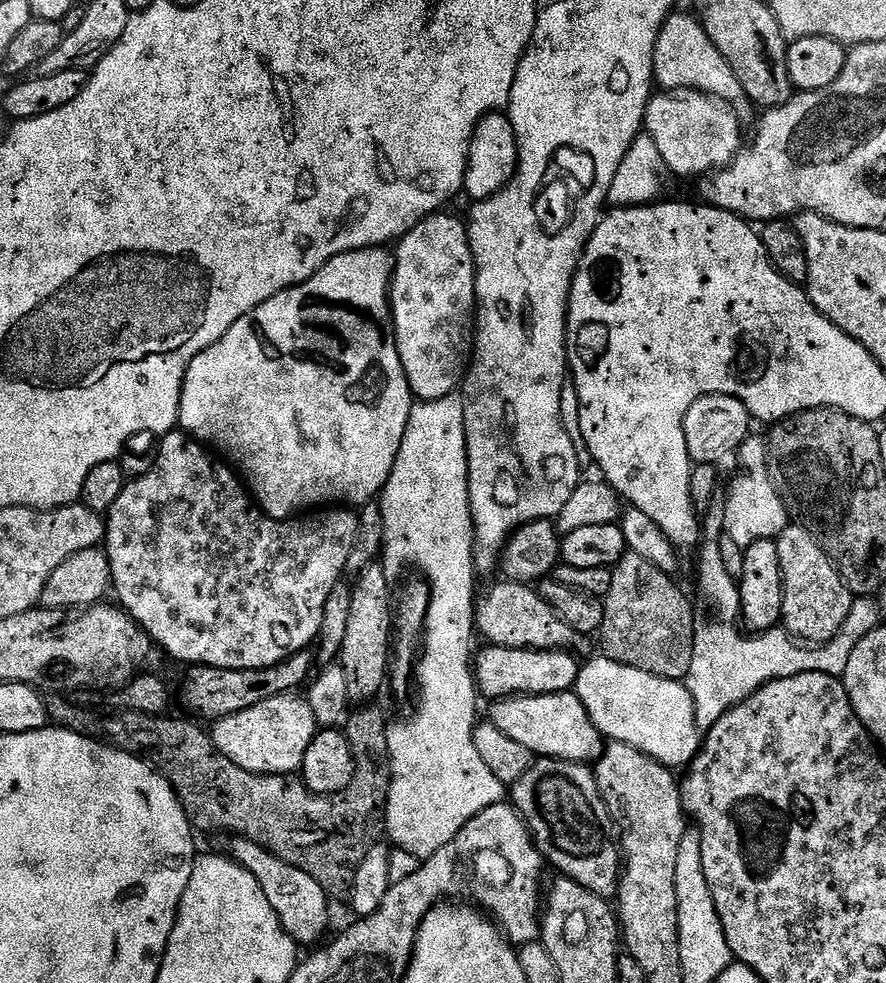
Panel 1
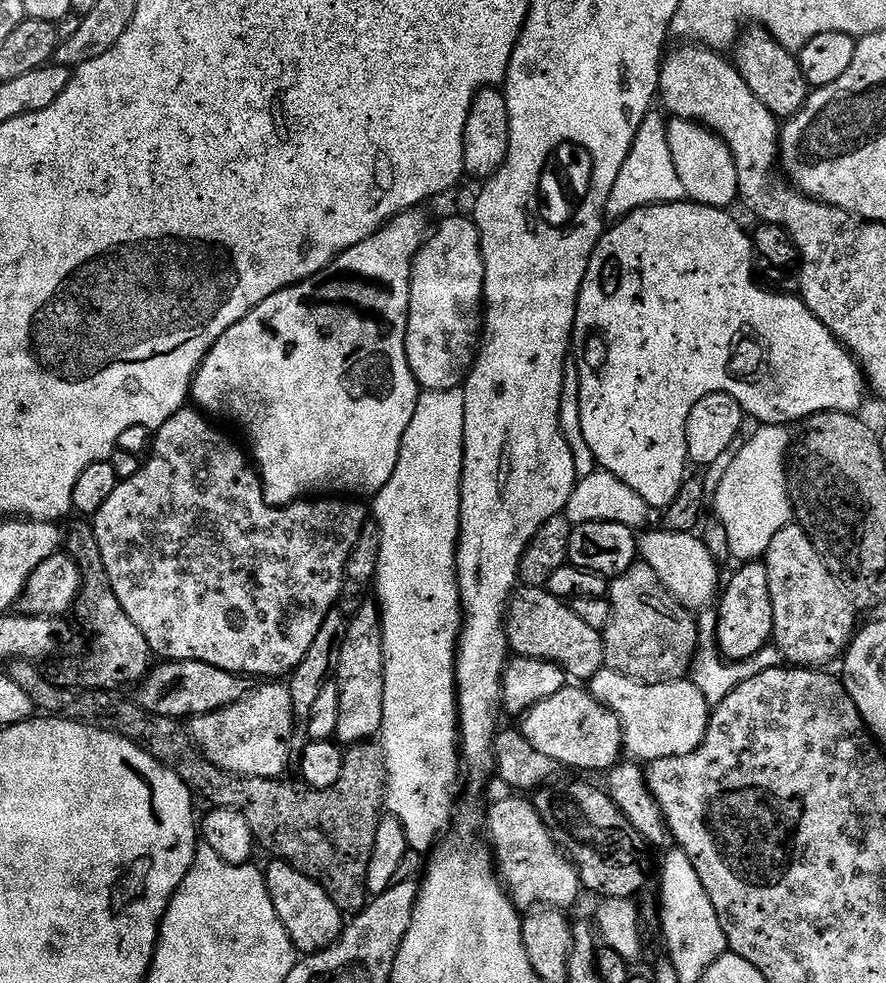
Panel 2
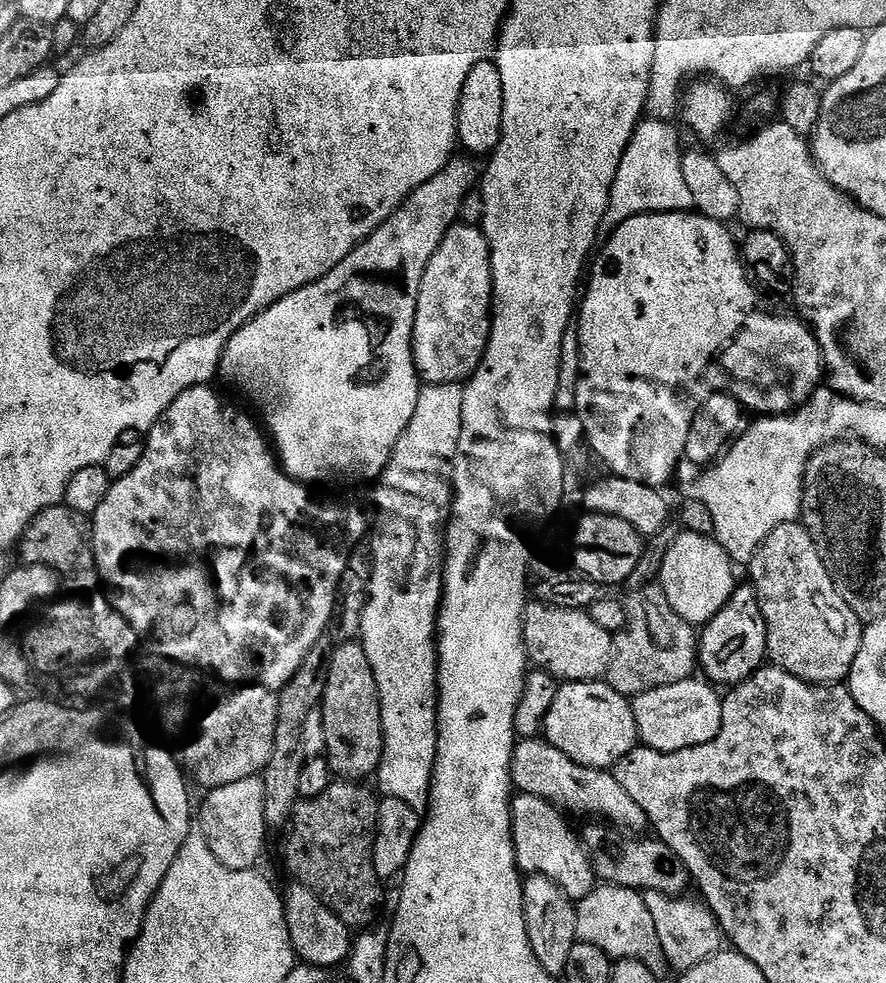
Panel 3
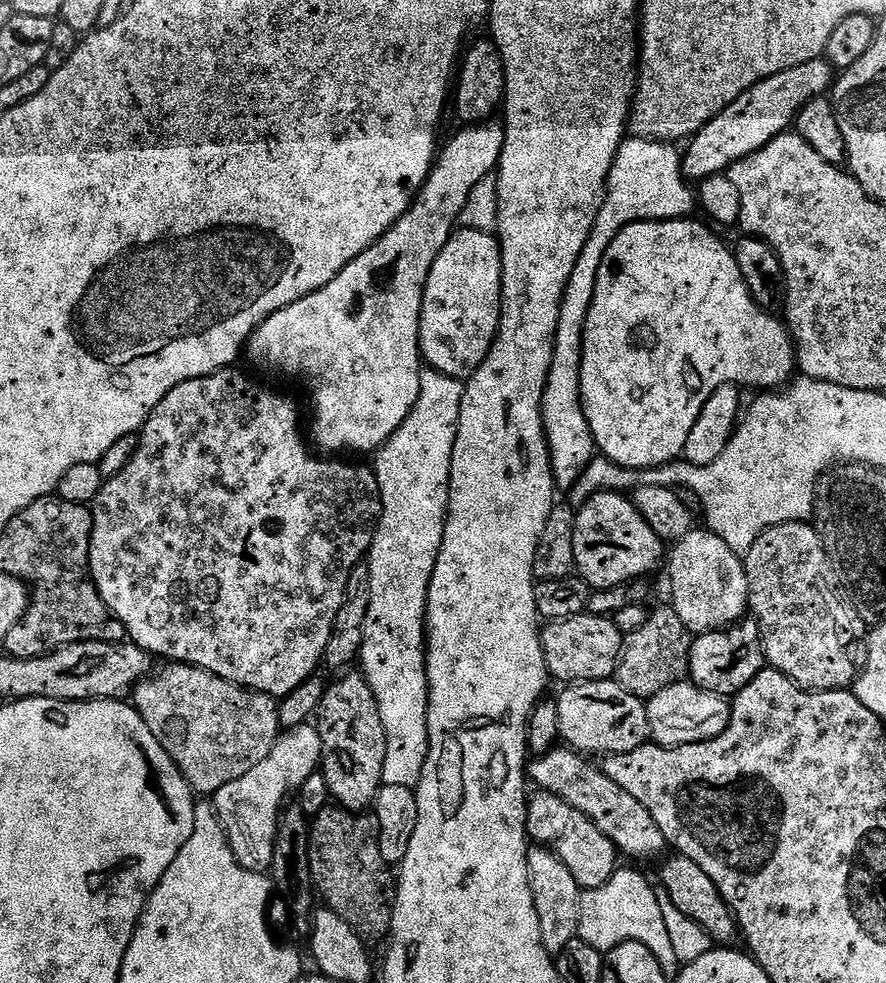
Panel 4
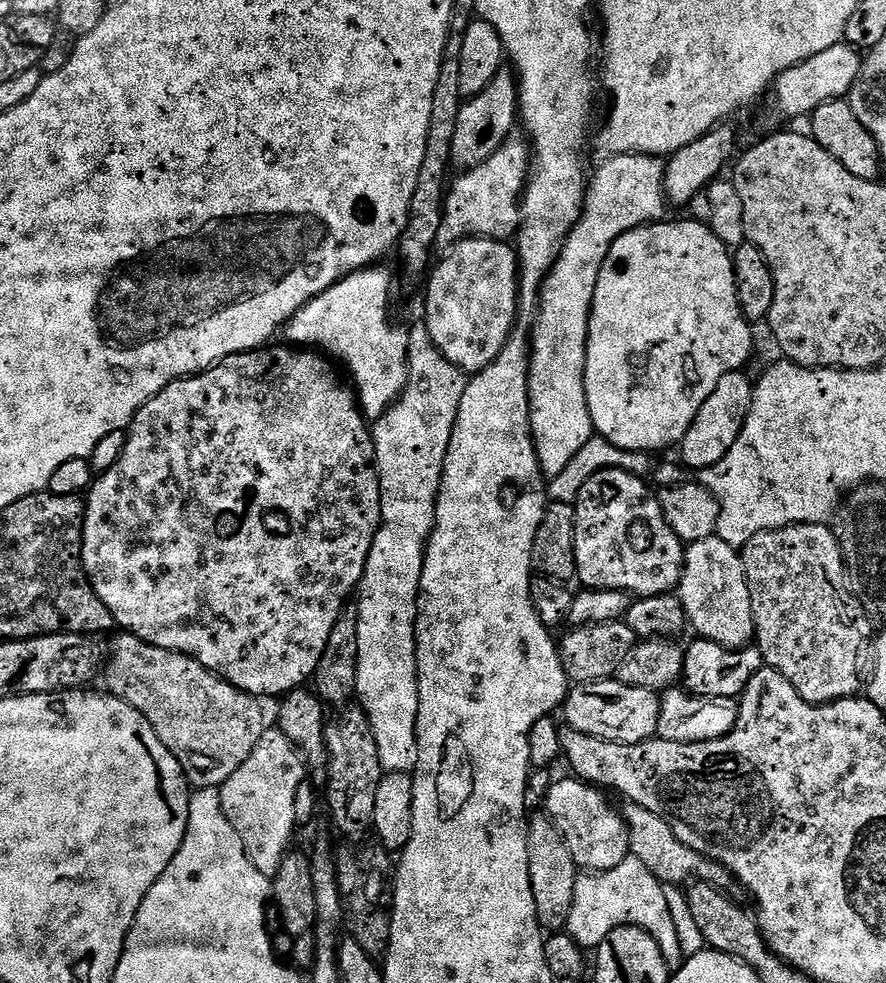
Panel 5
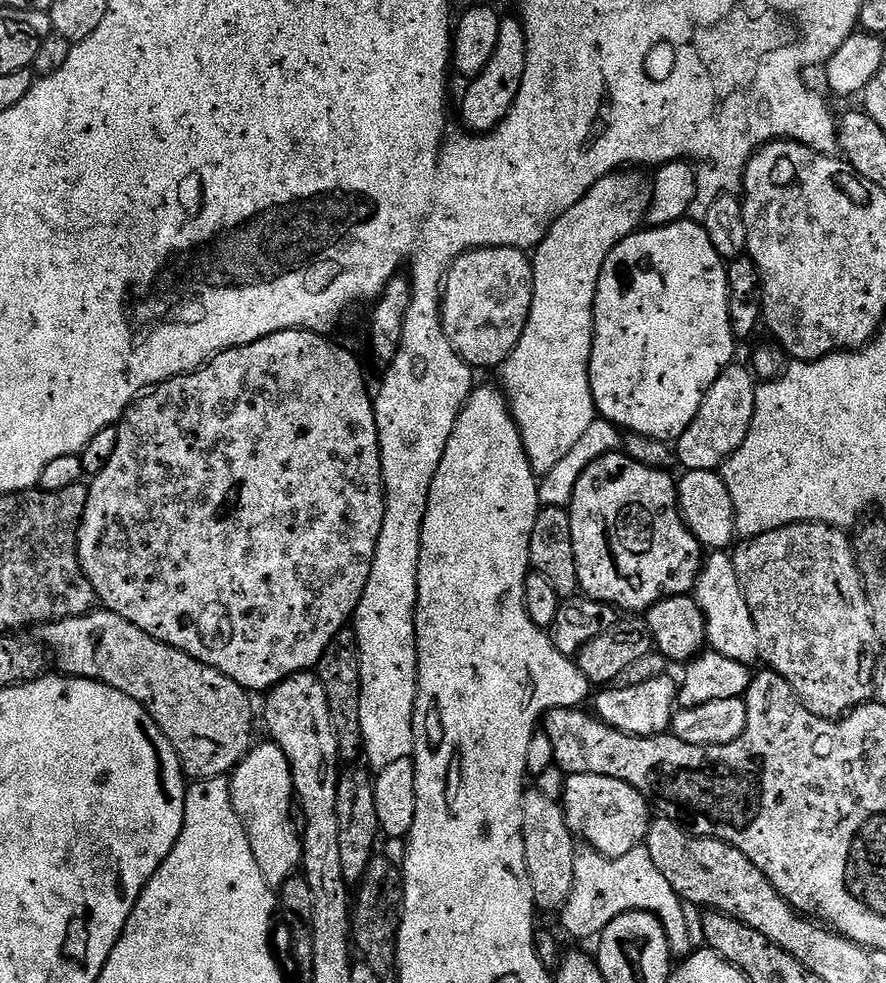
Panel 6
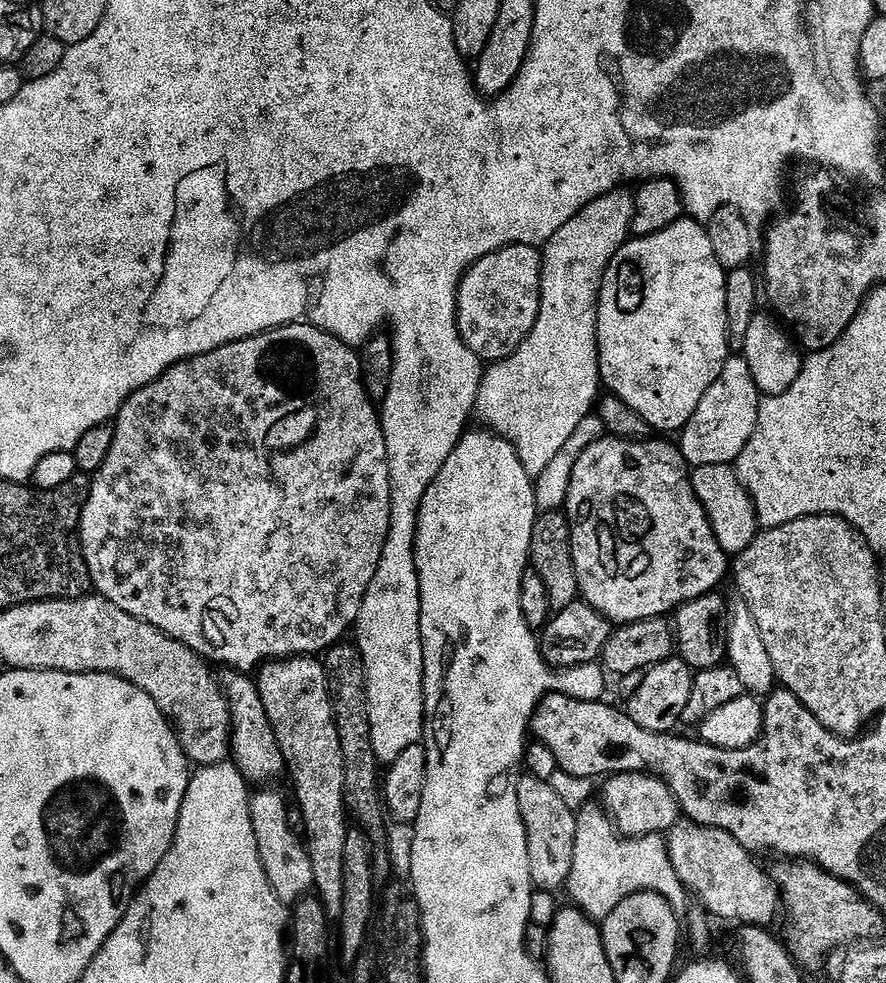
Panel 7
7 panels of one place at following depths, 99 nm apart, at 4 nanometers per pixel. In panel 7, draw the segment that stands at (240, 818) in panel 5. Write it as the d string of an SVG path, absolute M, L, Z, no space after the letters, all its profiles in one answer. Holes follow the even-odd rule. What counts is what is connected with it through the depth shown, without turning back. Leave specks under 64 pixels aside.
M268 786L252 796L250 818L254 826L254 838L258 842L258 854L274 894L278 894L285 906L295 906L313 891L314 866L310 866L310 854L303 839L289 829L289 821L286 819L289 801L284 801L283 794L274 789Z

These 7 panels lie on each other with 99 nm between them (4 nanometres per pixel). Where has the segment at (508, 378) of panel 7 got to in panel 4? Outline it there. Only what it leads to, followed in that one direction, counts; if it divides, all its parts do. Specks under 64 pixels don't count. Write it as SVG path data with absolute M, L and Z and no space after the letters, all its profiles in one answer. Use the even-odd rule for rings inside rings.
M633 136L620 144L607 178L607 193L598 214L598 222L594 222L594 230L590 230L590 238L586 238L582 254L578 254L574 274L570 274L558 318L556 353L544 391L544 433L548 439L552 477L557 489L572 488L574 482L582 478L582 470L586 470L598 452L590 422L586 422L580 401L580 363L584 353L584 327L590 314L590 302L594 302L594 286L598 282L598 266L602 266L602 258L606 250L610 250L610 242L618 238L626 226L637 224L639 220L683 220L695 213L692 211L697 211L697 193L688 188L690 186L683 174L682 156L679 149L675 148L673 143L667 141Z

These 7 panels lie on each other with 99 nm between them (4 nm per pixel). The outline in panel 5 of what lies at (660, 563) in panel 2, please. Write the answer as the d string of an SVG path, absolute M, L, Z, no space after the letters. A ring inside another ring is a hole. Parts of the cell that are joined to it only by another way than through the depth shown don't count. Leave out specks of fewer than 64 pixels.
M711 536L687 545L684 553L684 573L680 579L678 595L684 613L688 616L691 631L696 631L695 635L699 639L718 642L727 648L747 648L753 643L756 627L750 602L750 586L746 582L744 558L737 549L722 542L719 536Z

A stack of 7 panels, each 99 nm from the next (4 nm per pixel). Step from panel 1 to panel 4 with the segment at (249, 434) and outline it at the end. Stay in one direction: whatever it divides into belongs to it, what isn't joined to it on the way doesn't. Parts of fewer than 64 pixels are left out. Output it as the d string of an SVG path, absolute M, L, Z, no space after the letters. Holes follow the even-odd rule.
M489 118L483 122L472 122L469 123L467 126L464 126L464 129L461 130L460 133L457 134L456 137L453 138L452 141L449 142L448 145L441 147L439 149L438 155L432 165L432 171L428 173L427 178L424 180L424 183L420 186L420 191L415 200L413 200L412 205L404 211L402 214L402 218L398 218L398 222L394 222L391 228L386 230L386 234L382 234L382 238L378 238L377 240L369 246L369 248L364 251L362 254L358 254L358 258L354 258L349 262L344 269L338 273L337 276L334 277L330 282L326 282L326 286L322 286L318 291L311 292L309 296L306 298L302 298L298 302L294 302L290 306L286 306L282 310L278 310L273 314L273 316L268 316L263 320L259 326L256 327L255 332L253 332L252 336L247 342L246 345L246 352L247 355L252 355L254 359L257 360L258 363L261 364L264 368L273 368L276 372L281 372L284 376L301 376L302 379L308 383L308 388L312 391L312 412L316 417L312 420L312 432L310 428L310 436L311 439L314 441L316 439L315 447L319 449L321 453L324 454L340 454L340 452L345 448L348 452L369 452L369 454L375 453L377 450L383 448L384 444L392 437L394 433L398 430L398 426L402 426L402 422L406 422L406 418L410 414L410 410L414 410L414 402L418 402L418 394L420 393L420 374L422 371L422 357L420 355L420 315L422 314L422 298L424 297L424 291L426 290L426 278L430 278L430 266L434 266L434 258L438 258L438 254L442 254L442 246L446 246L446 242L452 237L454 229L461 223L463 214L464 214L464 207L466 206L466 202L470 198L470 194L474 190L474 186L478 186L478 182L482 182L483 180L489 179L495 173L500 159L502 158L502 146L504 145L504 126L503 123L499 119L496 118Z

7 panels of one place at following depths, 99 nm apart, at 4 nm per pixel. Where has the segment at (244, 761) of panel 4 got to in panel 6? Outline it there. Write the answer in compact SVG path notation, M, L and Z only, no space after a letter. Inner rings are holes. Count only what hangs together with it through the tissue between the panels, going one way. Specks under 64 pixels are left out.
M93 610L85 616L39 625L38 632L39 643L47 649L51 659L52 656L56 659L60 667L57 669L63 675L81 676L84 680L97 680L106 686L114 686L114 690L122 690L122 694L141 704L154 718L158 730L170 738L170 746L174 746L189 781L228 776L254 747L252 708L244 701L244 688L226 678L226 674L190 658L190 654L166 642L158 642L158 638L150 638L150 634L146 634L146 630L138 630L134 622L126 622L126 618L107 610Z

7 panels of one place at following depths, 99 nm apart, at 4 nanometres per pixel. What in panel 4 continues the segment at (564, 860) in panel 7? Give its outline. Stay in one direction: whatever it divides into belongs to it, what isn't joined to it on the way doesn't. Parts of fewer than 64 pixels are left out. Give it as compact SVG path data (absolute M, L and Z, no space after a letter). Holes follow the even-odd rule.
M548 846L529 847L528 877L530 890L534 894L534 910L538 910L542 926L542 946L553 954L566 950L566 945L580 934L580 883Z

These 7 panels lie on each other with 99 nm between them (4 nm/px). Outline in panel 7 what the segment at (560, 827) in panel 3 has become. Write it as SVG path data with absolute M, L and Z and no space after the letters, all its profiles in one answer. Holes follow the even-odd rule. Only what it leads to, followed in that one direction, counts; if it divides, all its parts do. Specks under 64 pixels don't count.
M617 772L616 775L607 777L603 781L604 800L602 807L608 813L612 827L622 836L658 836L666 834L681 819L682 813L674 794L669 792L666 782L659 776L650 776L647 772Z

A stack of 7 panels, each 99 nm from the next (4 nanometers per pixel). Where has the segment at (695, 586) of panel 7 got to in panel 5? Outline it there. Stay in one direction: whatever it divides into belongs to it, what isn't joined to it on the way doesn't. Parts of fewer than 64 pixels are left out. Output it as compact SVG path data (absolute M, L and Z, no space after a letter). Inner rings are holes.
M602 470L582 486L574 507L576 575L585 589L627 592L636 598L679 589L686 545L666 522L660 497L645 477L626 470Z

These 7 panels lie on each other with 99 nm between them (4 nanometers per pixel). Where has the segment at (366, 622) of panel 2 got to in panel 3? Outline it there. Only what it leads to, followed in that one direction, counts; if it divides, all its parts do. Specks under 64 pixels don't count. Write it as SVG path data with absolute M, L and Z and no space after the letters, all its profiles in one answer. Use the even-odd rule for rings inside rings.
M348 638L337 643L330 662L330 678L326 678L321 712L326 730L324 752L333 773L341 780L357 782L367 781L367 776L375 777L384 757L382 706L378 682L374 682L374 666L370 666L370 658L366 658L359 639Z

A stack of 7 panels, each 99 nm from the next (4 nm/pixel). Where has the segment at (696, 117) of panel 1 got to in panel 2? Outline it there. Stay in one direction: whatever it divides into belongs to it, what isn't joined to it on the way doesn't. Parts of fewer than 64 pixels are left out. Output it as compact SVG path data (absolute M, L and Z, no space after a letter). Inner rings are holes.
M672 118L667 121L667 126L671 157L679 181L685 186L685 197L693 204L731 209L733 207L731 204L737 203L740 191L738 190L738 166L734 166L734 158L726 142L694 120Z

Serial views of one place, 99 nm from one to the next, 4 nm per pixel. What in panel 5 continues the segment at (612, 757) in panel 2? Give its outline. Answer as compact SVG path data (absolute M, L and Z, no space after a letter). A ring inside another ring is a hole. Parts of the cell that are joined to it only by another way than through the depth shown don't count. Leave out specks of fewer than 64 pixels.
M617 678L596 680L592 684L577 684L569 691L562 705L567 727L606 742L637 744L656 736L660 696L650 689L624 685Z

